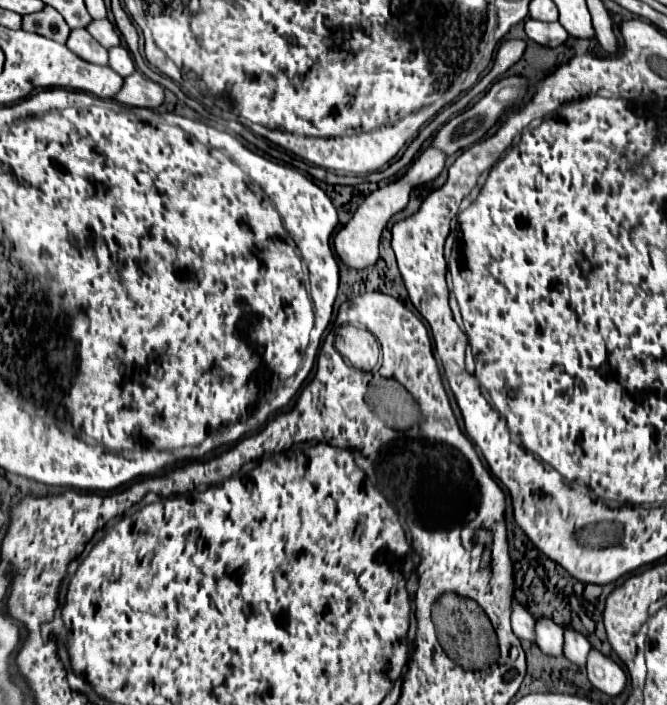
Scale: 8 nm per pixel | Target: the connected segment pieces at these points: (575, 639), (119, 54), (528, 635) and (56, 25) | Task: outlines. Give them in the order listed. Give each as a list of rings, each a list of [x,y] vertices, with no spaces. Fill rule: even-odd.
[[[564,629],[564,655],[576,663],[576,665],[586,665],[586,655],[592,649],[590,641],[574,631],[574,629]]]
[[[110,47],[108,49],[108,65],[118,73],[118,75],[122,75],[122,77],[128,77],[130,73],[134,73],[136,71],[136,67],[134,67],[134,61],[132,61],[132,57],[130,57],[130,53],[124,49],[124,47]]]
[[[512,601],[512,629],[520,639],[534,641],[534,623],[536,619],[530,615],[530,611],[520,603]]]
[[[48,5],[42,11],[36,11],[34,15],[24,15],[22,17],[22,29],[44,35],[44,37],[54,39],[58,43],[66,43],[68,33],[70,33],[70,27],[62,19],[62,15],[58,15],[58,11],[54,11]]]

